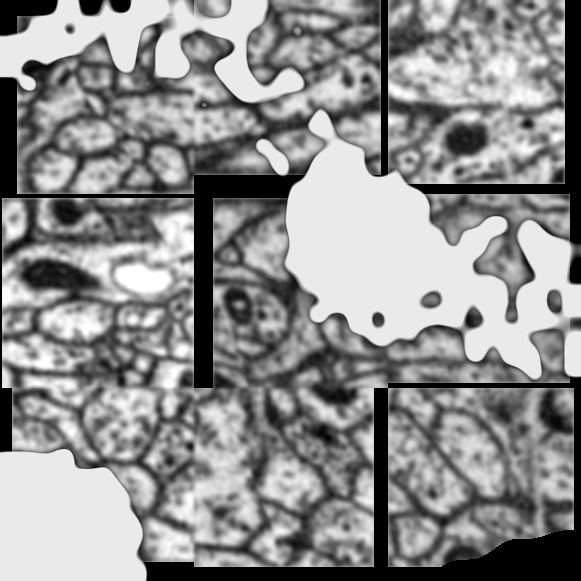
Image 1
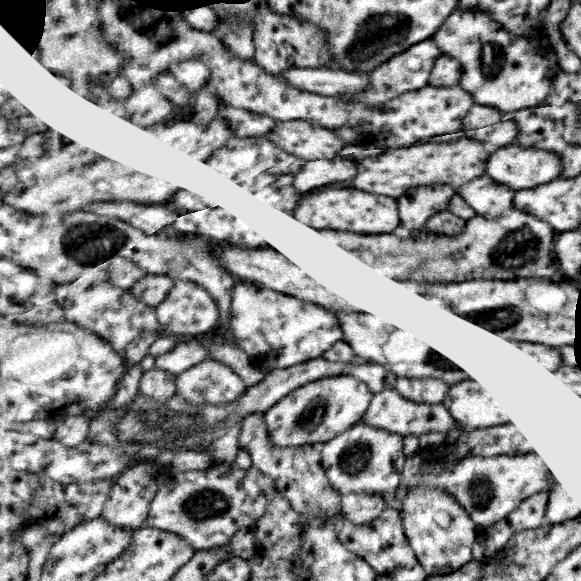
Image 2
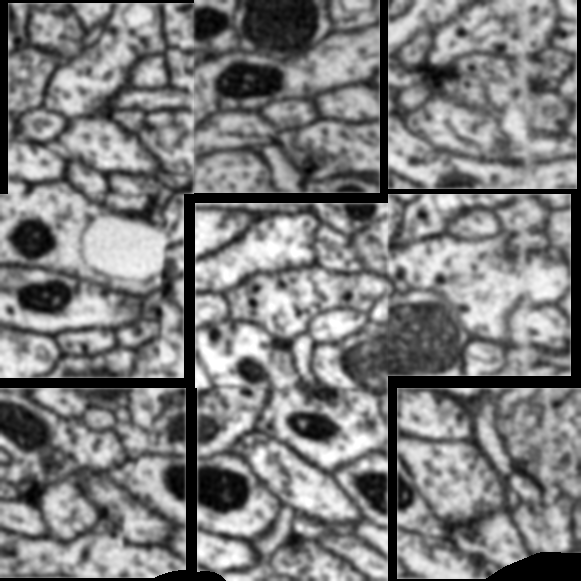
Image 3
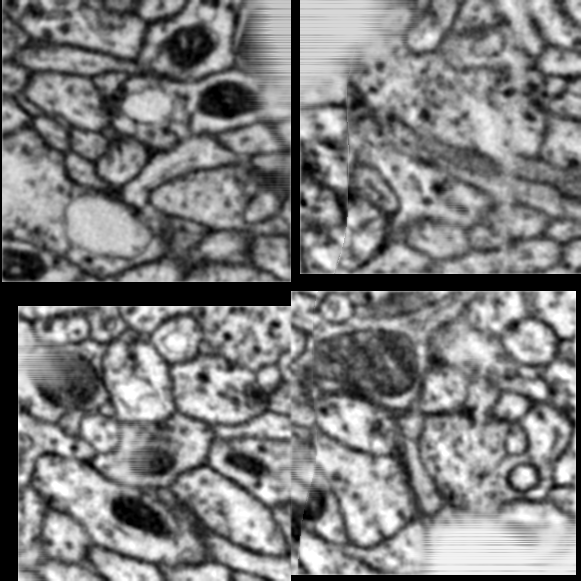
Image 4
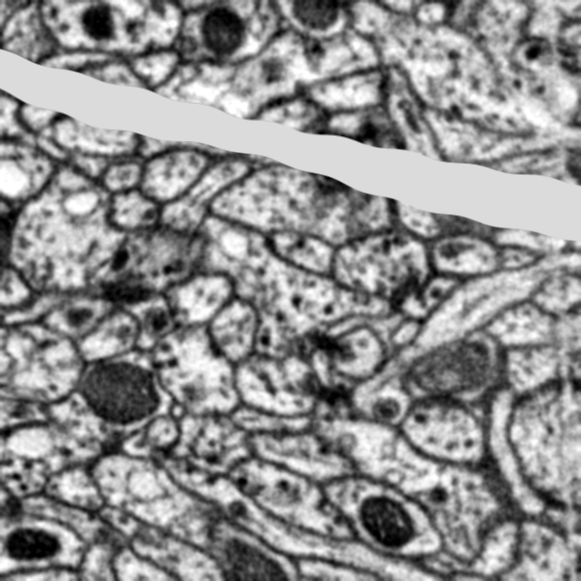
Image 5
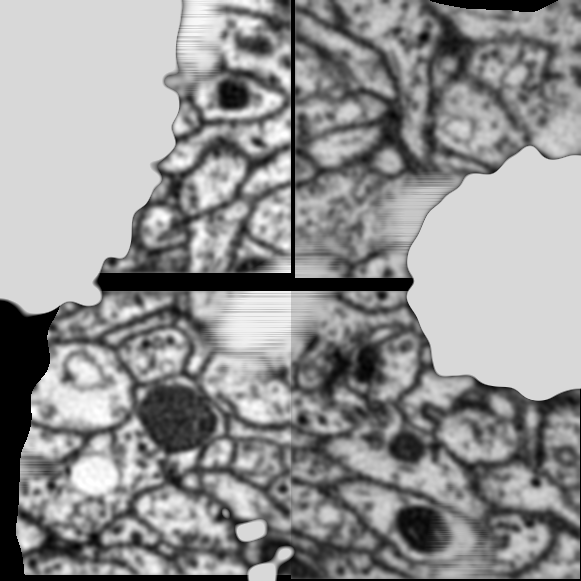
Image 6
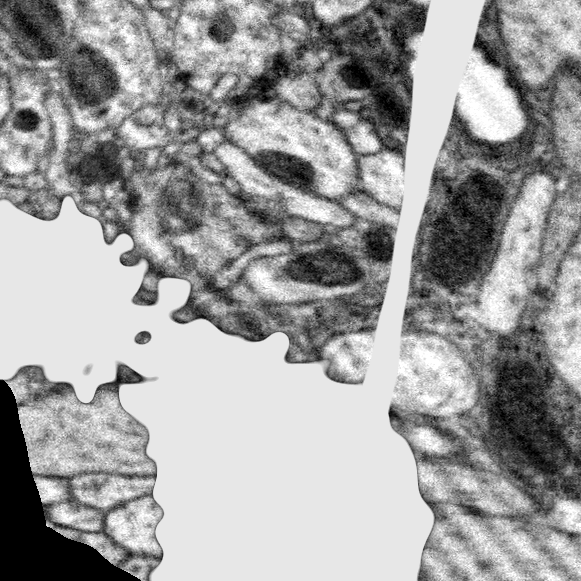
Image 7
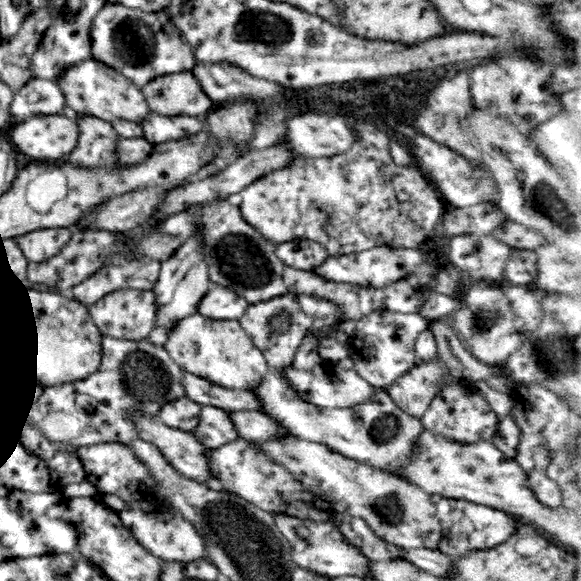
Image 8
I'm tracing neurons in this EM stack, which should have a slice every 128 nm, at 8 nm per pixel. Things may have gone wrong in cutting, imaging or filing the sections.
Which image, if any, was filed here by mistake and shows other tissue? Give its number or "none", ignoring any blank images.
7

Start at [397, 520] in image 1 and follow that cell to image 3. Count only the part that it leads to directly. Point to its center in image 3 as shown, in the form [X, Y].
[365, 560]

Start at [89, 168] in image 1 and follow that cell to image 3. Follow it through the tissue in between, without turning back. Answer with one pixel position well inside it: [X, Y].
[88, 182]

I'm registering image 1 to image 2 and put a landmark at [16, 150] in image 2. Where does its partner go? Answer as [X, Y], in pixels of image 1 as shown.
[541, 46]

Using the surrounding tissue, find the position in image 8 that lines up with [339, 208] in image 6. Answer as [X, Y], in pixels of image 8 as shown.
[338, 194]

